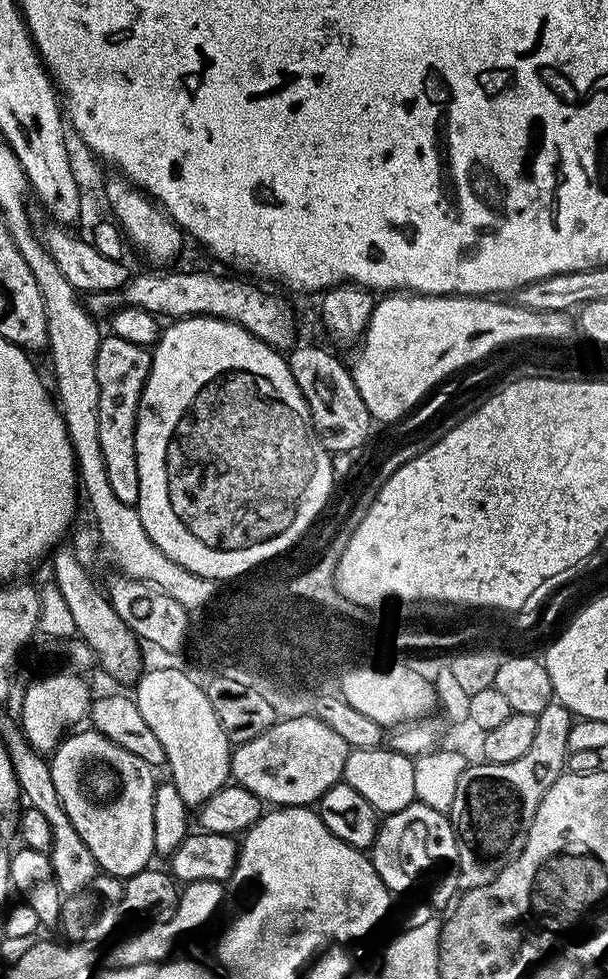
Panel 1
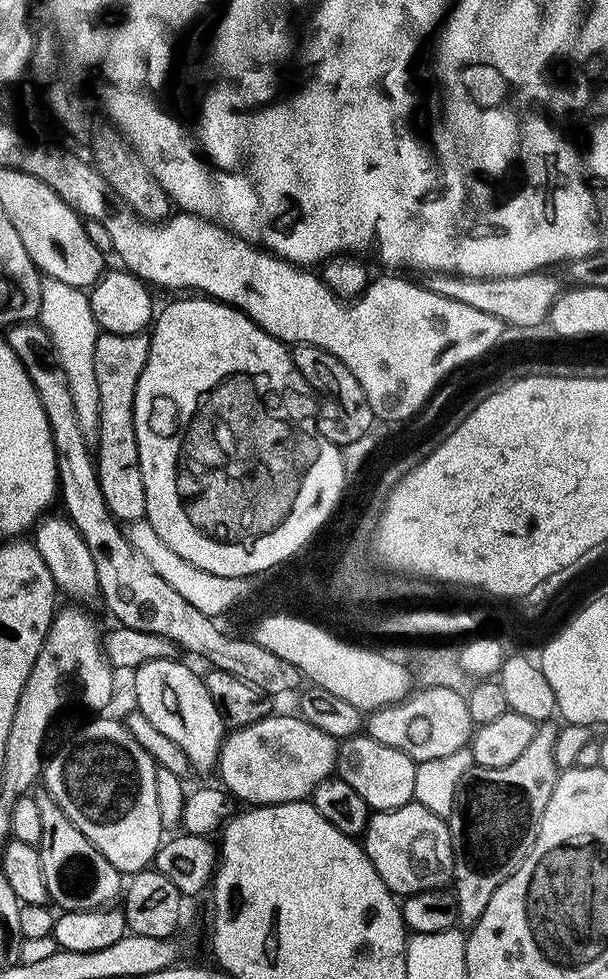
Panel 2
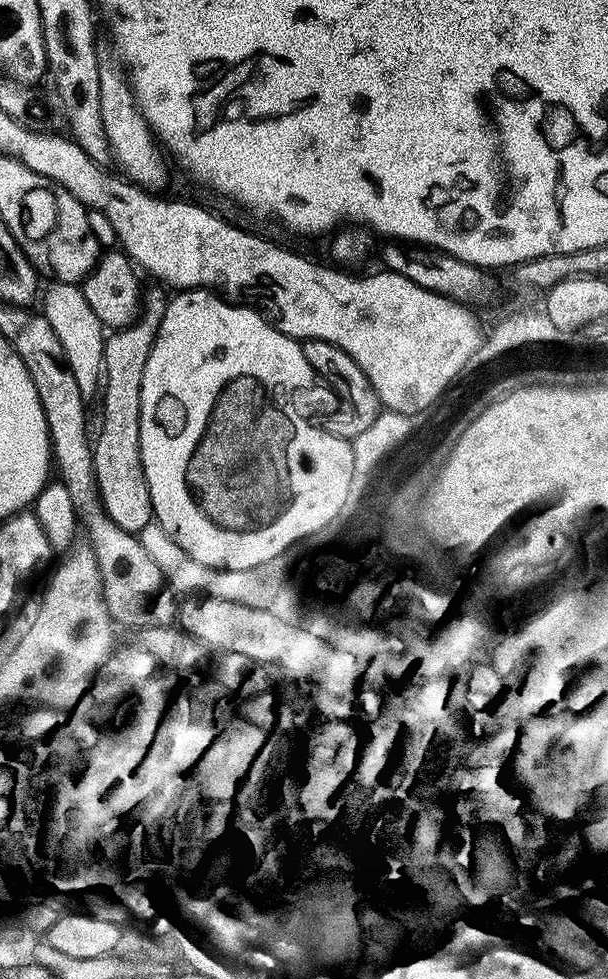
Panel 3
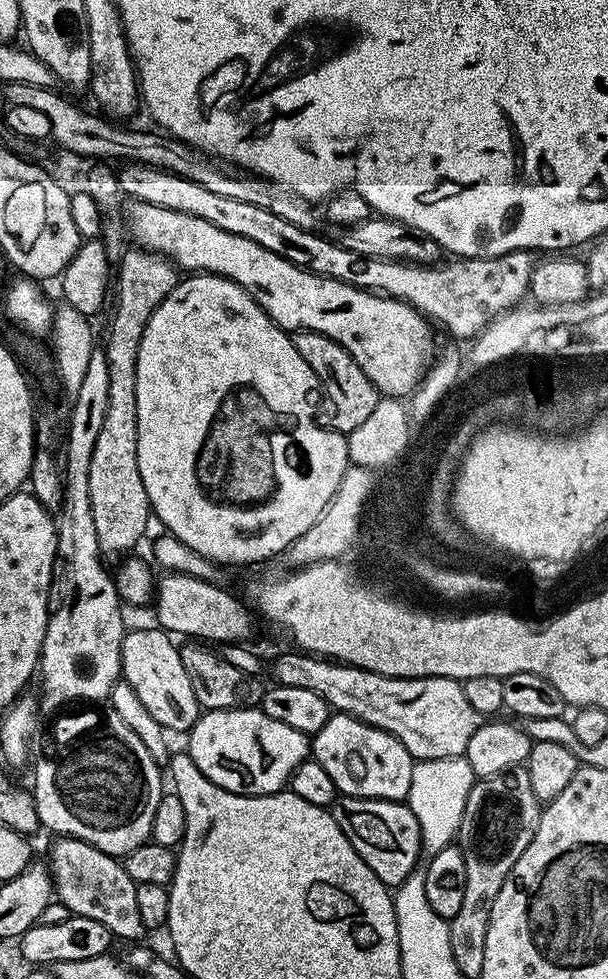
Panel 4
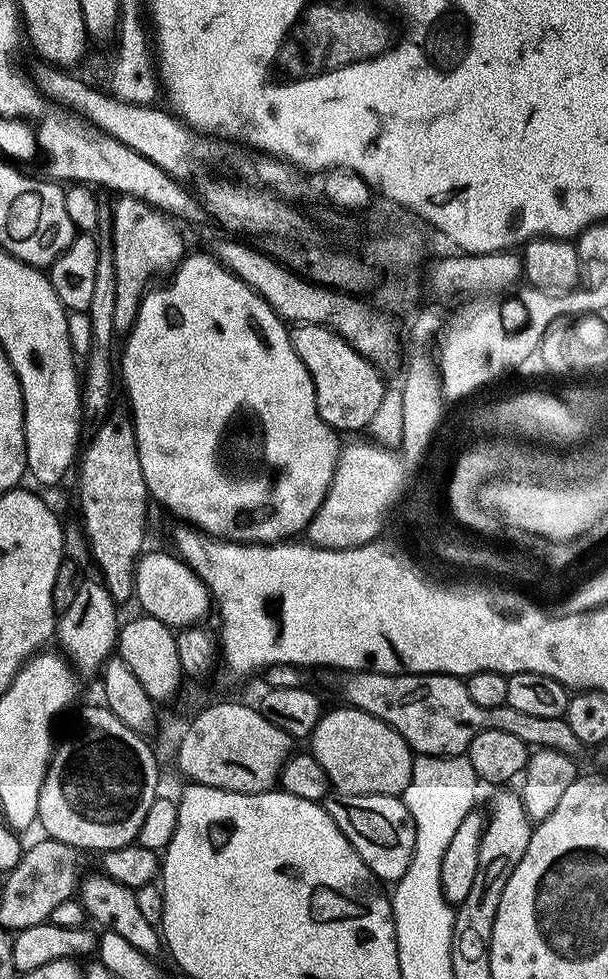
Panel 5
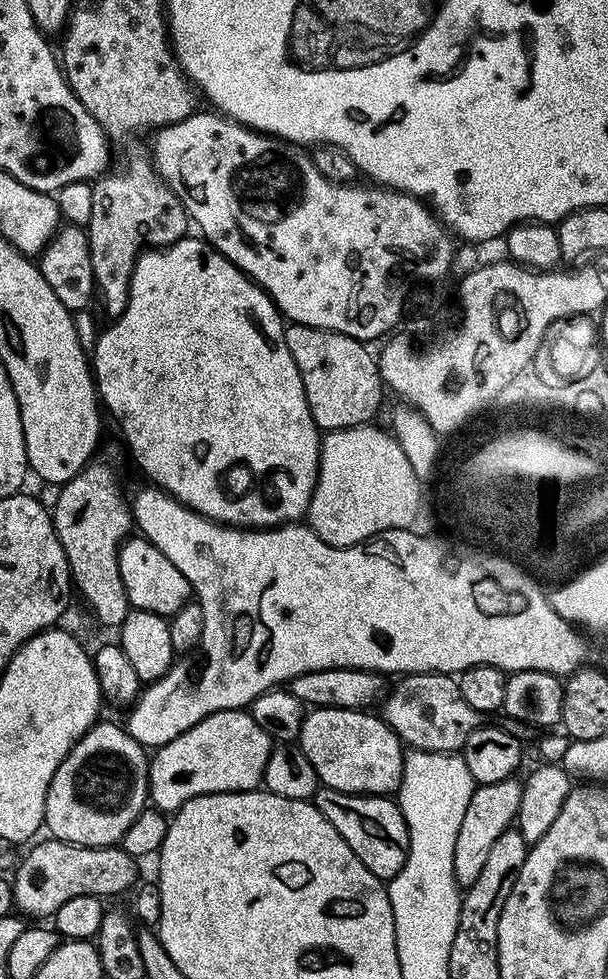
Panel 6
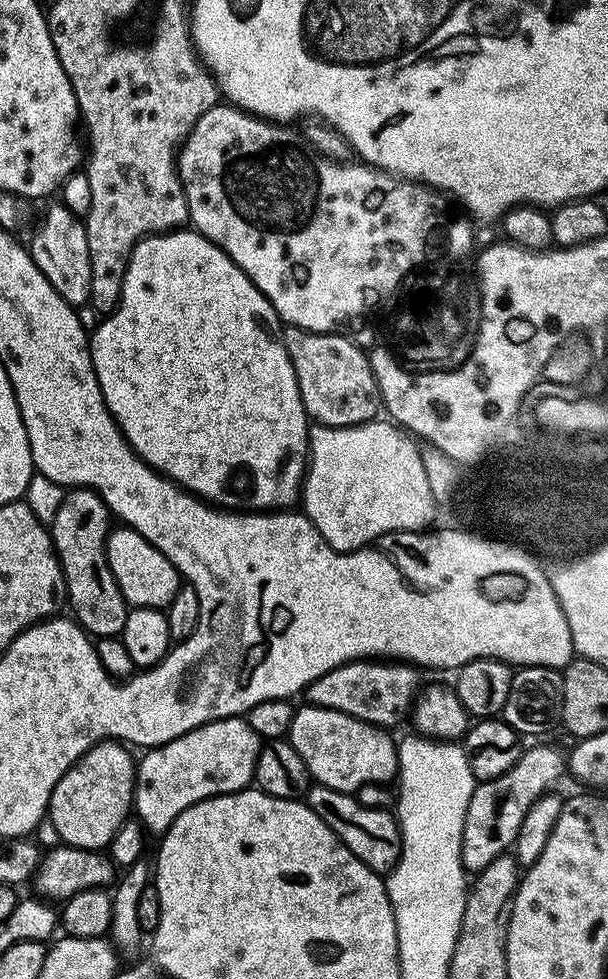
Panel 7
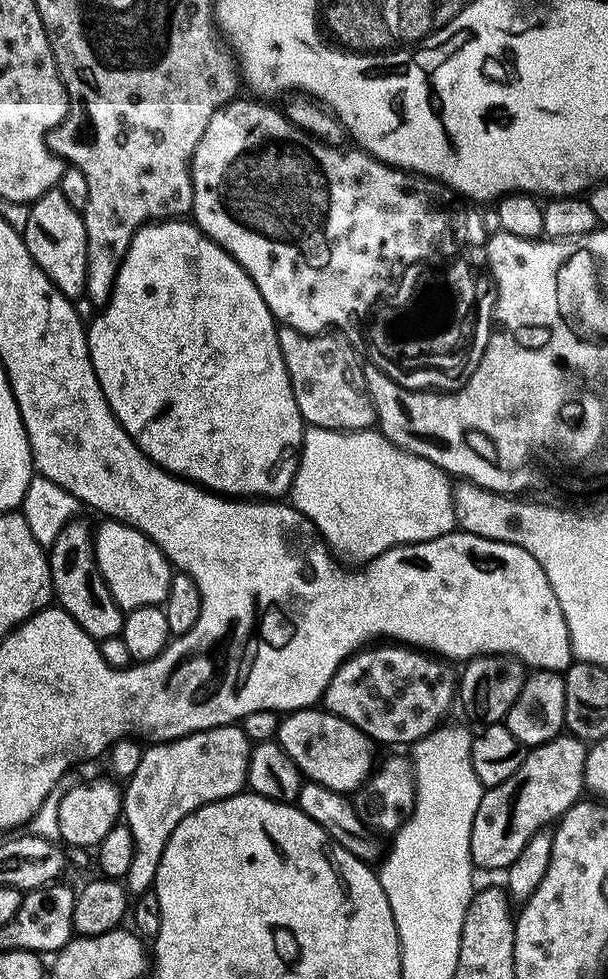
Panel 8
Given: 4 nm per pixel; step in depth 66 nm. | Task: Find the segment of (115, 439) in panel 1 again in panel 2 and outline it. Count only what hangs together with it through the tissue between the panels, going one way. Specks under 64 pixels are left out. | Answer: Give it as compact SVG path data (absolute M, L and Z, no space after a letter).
M101 331L94 342L94 378L98 378L98 430L94 437L94 463L102 498L117 521L145 519L146 490L134 430L134 394L148 361L147 335L127 336Z

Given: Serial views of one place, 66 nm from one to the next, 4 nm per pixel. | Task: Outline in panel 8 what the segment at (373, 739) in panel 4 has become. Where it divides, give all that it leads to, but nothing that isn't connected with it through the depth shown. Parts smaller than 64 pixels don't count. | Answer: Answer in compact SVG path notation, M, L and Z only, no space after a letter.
M316 706L287 713L279 721L275 739L311 783L321 784L341 794L355 793L374 768L374 744L368 735L333 712L325 712Z

